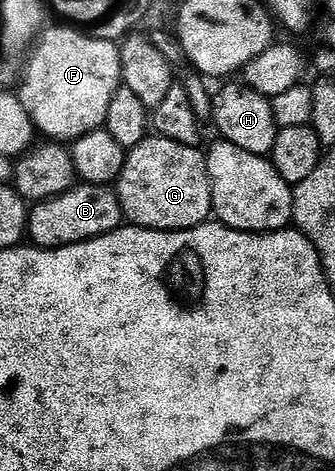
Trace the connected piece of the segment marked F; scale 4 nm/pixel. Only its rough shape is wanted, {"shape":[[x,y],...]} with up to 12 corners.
{"shape":[[42,29],[19,97],[49,140],[102,129],[118,43]]}

